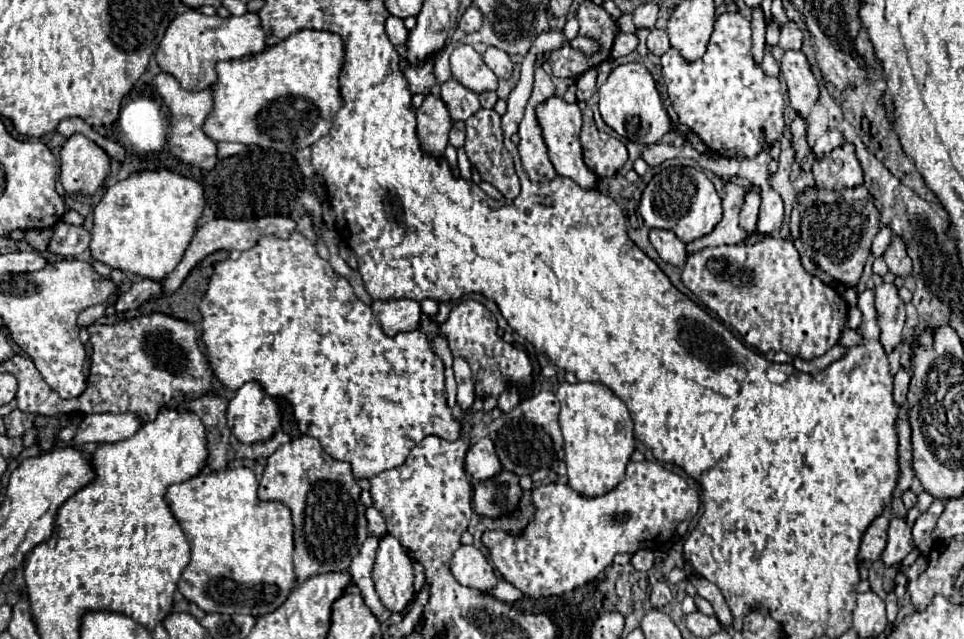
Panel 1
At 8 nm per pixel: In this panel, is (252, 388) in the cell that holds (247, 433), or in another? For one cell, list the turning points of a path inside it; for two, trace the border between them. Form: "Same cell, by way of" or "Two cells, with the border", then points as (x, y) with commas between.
Same cell, by way of (252, 411)

